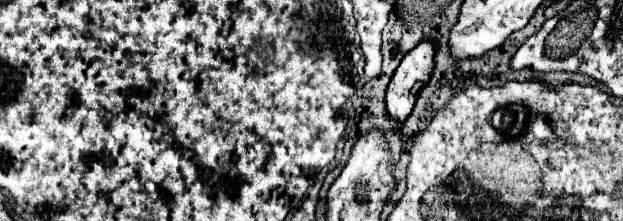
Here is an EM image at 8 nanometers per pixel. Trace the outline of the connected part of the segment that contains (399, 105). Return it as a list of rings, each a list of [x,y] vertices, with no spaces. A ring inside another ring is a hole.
[[[422,40],[404,56],[400,66],[396,68],[386,92],[386,108],[392,122],[402,124],[406,116],[410,116],[416,102],[414,84],[418,80],[422,80],[424,84],[430,80],[434,54],[436,46],[430,40]]]

